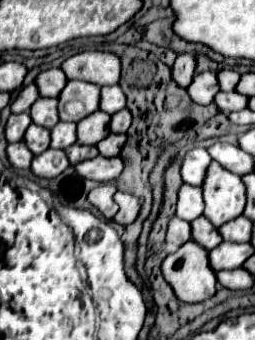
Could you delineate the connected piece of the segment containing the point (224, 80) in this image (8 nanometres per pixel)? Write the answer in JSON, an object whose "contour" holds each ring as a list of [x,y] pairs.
{"contour":[[[221,70],[221,72],[217,72],[217,84],[219,84],[219,90],[223,90],[223,92],[235,90],[237,80],[239,80],[239,74],[233,72],[233,70]]]}

